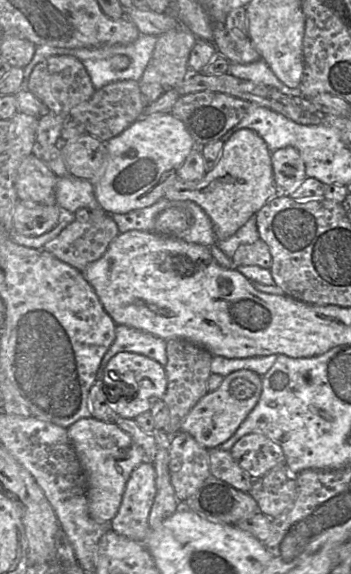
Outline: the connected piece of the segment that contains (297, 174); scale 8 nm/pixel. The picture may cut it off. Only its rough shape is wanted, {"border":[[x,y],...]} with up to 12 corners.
{"border":[[294,147],[273,151],[274,182],[288,195],[307,177]]}

